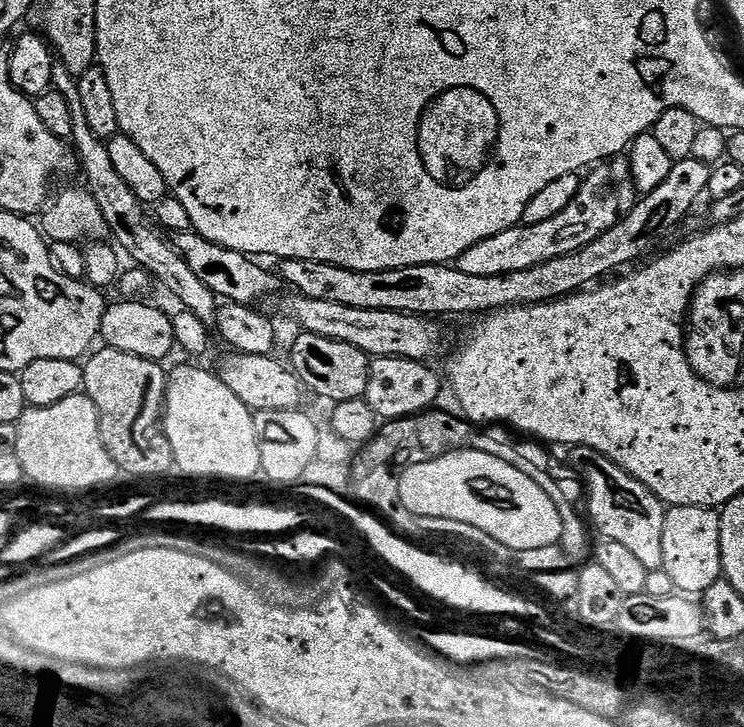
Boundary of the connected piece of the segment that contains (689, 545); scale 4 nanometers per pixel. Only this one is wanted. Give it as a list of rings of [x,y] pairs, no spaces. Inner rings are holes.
[[[702,506],[669,507],[664,513],[666,526],[662,526],[662,562],[670,574],[675,591],[680,594],[702,594],[722,579],[722,554],[720,553],[720,514],[717,509]]]

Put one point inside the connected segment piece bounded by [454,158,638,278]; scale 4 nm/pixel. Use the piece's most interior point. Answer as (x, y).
(606, 196)

